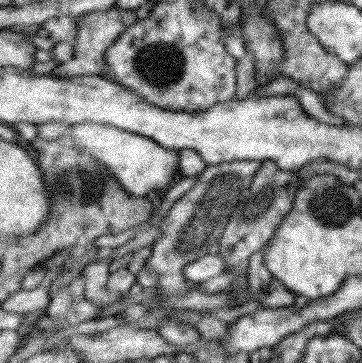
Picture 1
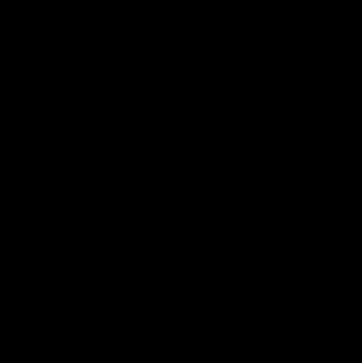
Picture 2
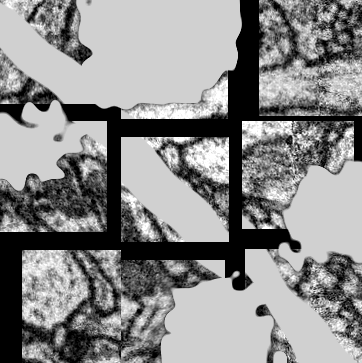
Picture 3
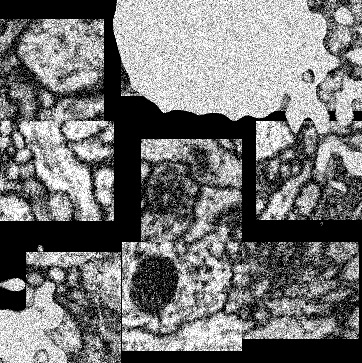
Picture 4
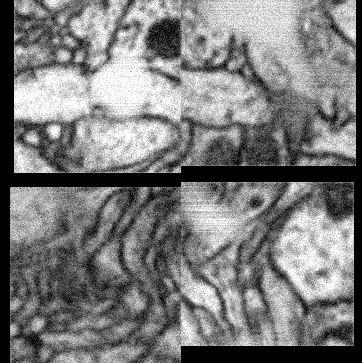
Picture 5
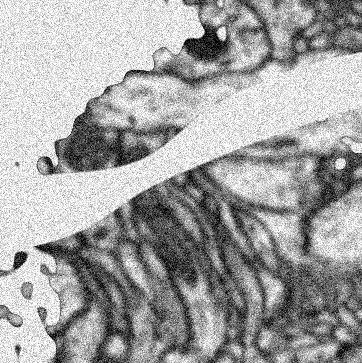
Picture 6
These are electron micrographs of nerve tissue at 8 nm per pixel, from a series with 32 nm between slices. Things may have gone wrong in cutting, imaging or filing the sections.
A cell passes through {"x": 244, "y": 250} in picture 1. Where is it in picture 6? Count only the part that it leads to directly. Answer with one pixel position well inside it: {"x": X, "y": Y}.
{"x": 87, "y": 150}

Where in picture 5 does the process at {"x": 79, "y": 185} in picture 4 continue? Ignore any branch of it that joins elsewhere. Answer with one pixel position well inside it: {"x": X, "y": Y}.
{"x": 214, "y": 159}

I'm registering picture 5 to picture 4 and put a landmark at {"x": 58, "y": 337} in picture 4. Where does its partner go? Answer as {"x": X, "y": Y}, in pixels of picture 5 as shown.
{"x": 34, "y": 211}

